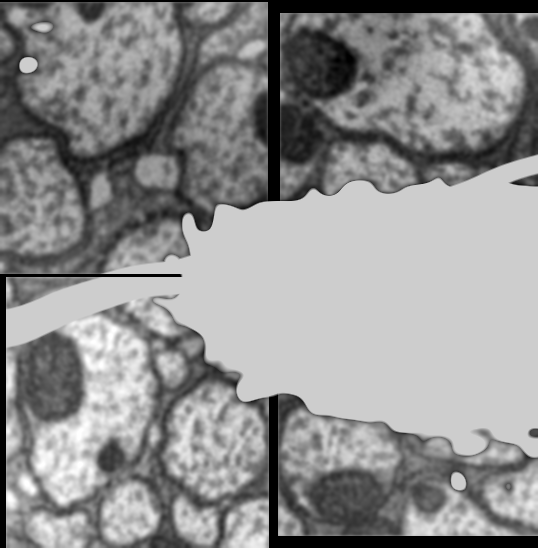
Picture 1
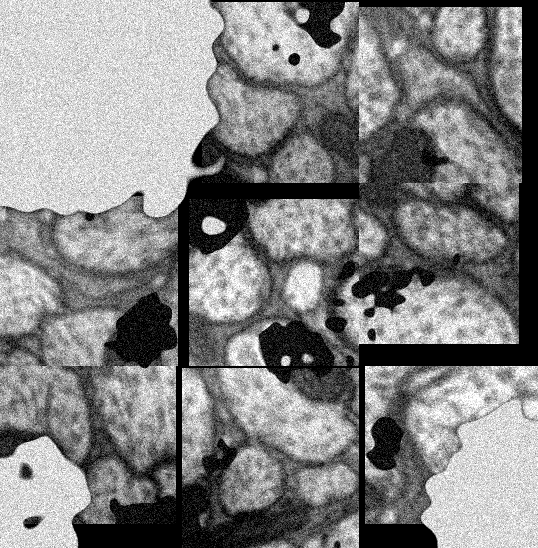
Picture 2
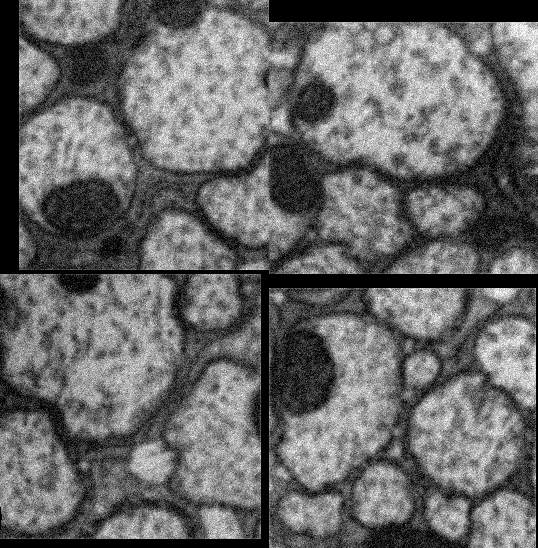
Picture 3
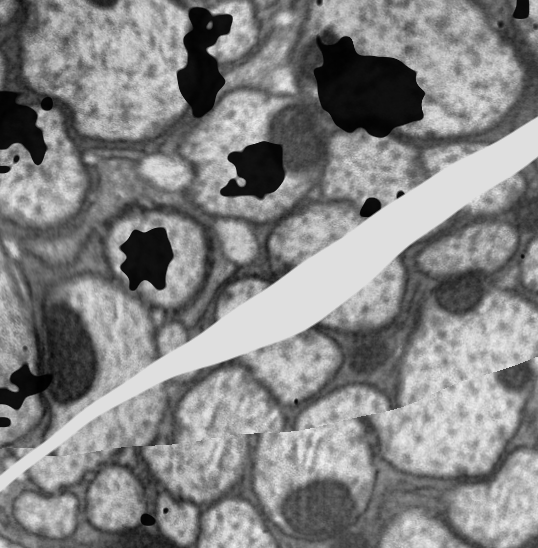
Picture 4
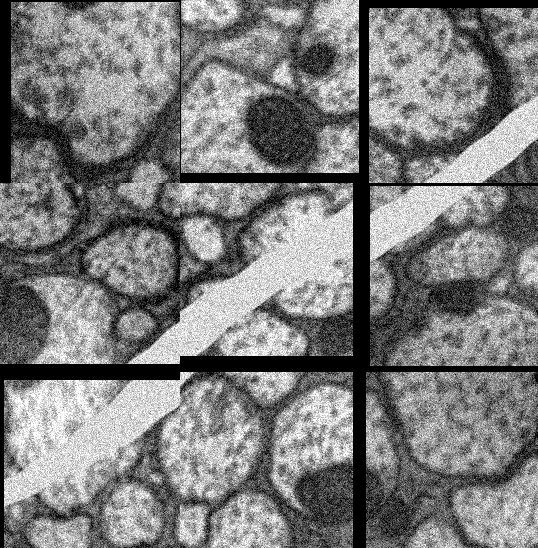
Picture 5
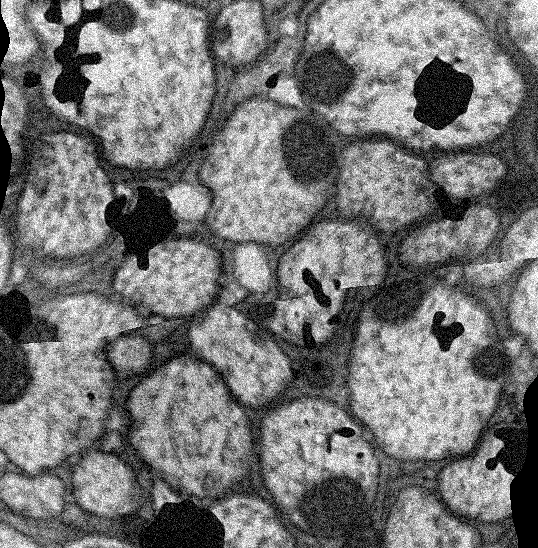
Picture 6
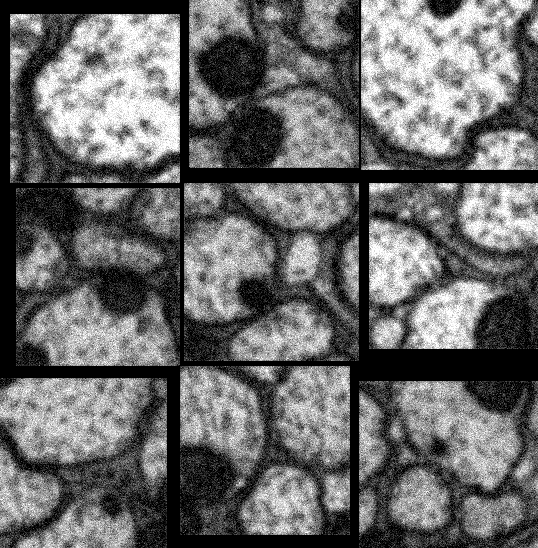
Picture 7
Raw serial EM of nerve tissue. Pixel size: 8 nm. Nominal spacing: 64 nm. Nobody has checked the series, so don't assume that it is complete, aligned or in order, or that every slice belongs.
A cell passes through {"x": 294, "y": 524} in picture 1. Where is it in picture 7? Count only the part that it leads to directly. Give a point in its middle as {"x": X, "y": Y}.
{"x": 282, "y": 517}

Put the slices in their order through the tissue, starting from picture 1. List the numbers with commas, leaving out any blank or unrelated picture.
1, 7, 6, 4, 3, 5, 2

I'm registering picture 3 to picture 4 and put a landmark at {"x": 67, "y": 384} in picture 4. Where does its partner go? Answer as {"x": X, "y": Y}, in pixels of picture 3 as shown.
{"x": 302, "y": 393}

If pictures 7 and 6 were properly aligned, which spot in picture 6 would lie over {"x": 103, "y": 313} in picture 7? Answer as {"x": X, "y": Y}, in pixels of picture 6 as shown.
{"x": 416, "y": 320}

